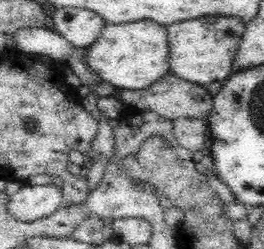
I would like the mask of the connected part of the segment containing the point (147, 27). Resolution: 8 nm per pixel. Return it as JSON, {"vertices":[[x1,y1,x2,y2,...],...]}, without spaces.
{"vertices":[[152,19,106,24,102,35,88,47,86,62,115,89,144,89,171,73,167,26]]}

